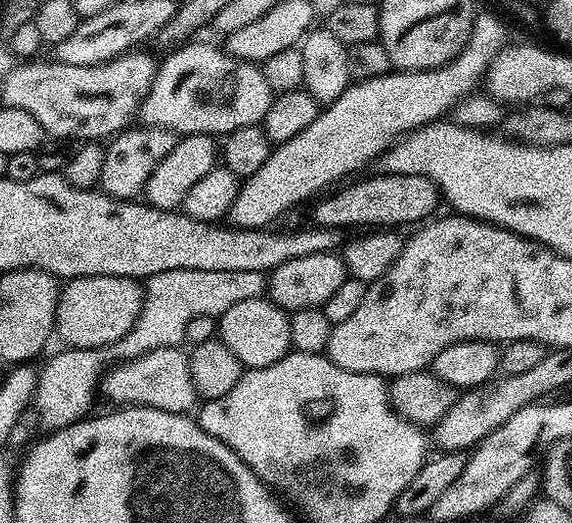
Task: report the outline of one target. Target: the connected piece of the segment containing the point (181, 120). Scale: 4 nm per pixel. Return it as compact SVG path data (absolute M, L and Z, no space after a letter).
M185 42L157 64L150 92L141 102L139 120L151 128L166 128L181 136L203 134L224 137L243 126L260 125L275 93L267 86L260 67L230 56L224 47Z

